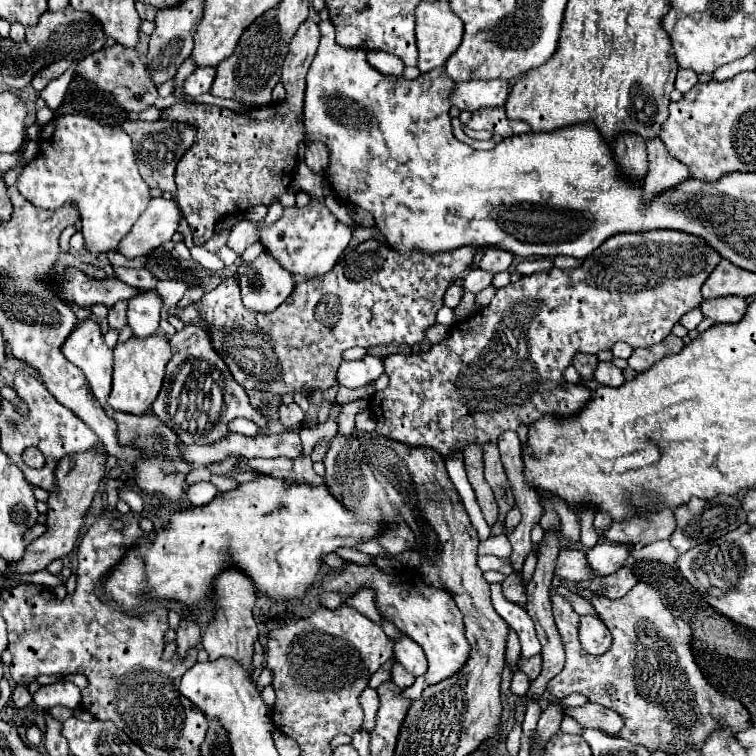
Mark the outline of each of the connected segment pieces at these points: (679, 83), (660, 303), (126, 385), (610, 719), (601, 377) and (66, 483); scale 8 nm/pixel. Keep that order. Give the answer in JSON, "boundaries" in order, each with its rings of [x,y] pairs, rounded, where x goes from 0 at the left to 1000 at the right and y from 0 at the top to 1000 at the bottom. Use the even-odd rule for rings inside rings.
{"boundaries":[[[[898,90],[896,103],[893,103],[893,119],[898,119],[901,124],[911,122],[917,114],[922,111],[922,98],[917,93],[903,93]]],[[[864,304],[853,310],[813,310],[763,354],[731,354],[726,360],[689,365],[684,373],[660,381],[644,407],[604,426],[591,447],[565,466],[517,468],[509,474],[509,495],[517,505],[491,526],[491,542],[501,563],[499,574],[538,590],[565,590],[591,608],[599,598],[615,595],[620,587],[642,590],[655,585],[663,571],[684,569],[689,561],[705,563],[718,550],[734,550],[739,556],[763,550],[782,529],[782,516],[745,503],[745,489],[755,484],[761,468],[808,463],[813,452],[853,460],[880,450],[898,421],[927,402],[927,378],[951,344],[954,339],[922,312],[893,304]],[[877,333],[890,336],[890,347],[896,349],[893,362],[874,354]]],[[[200,442],[200,447],[171,447],[160,452],[149,463],[152,481],[149,481],[149,516],[144,524],[144,537],[157,545],[173,548],[192,548],[200,534],[205,532],[216,500],[221,476],[226,476],[226,458],[216,442]]],[[[774,931],[769,937],[750,937],[747,944],[758,947],[769,960],[790,963],[795,968],[803,968],[806,974],[819,974],[819,968],[824,966],[824,950],[798,934]]],[[[792,479],[792,481],[790,481],[787,503],[790,503],[795,511],[808,511],[808,513],[816,513],[816,511],[824,511],[824,508],[827,508],[824,489],[819,489],[819,487],[816,487],[813,481],[808,481],[808,479]]],[[[126,593],[126,595],[115,595],[110,601],[83,603],[75,611],[75,619],[73,619],[73,643],[75,643],[75,648],[67,651],[65,659],[62,659],[62,672],[65,672],[62,675],[62,704],[36,722],[33,735],[30,735],[28,743],[12,746],[12,751],[9,751],[12,757],[33,759],[33,757],[57,754],[67,741],[83,738],[99,725],[110,683],[112,683],[115,672],[120,669],[120,661],[123,661],[123,656],[131,646],[134,632],[139,630],[142,606],[144,606],[144,601],[131,598],[131,593]]]]}

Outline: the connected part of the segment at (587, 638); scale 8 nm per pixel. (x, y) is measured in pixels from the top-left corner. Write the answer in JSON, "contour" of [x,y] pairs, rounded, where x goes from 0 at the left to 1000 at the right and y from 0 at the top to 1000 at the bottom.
{"contour":[[[769,815],[769,825],[766,825],[766,849],[771,852],[771,857],[784,865],[800,865],[808,857],[808,839],[803,833],[803,828],[798,825],[795,817],[787,815]]]}

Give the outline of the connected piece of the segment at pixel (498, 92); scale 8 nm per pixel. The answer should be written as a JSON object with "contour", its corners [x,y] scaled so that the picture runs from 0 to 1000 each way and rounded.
{"contour":[[[628,106],[628,108],[604,111],[597,124],[597,135],[607,146],[628,148],[644,140],[665,143],[671,135],[671,127],[673,127],[671,106]]]}

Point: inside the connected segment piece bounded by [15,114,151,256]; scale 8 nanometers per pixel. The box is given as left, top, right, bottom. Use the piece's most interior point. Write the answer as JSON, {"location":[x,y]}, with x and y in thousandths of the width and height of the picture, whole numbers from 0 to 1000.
{"location":[103,210]}

